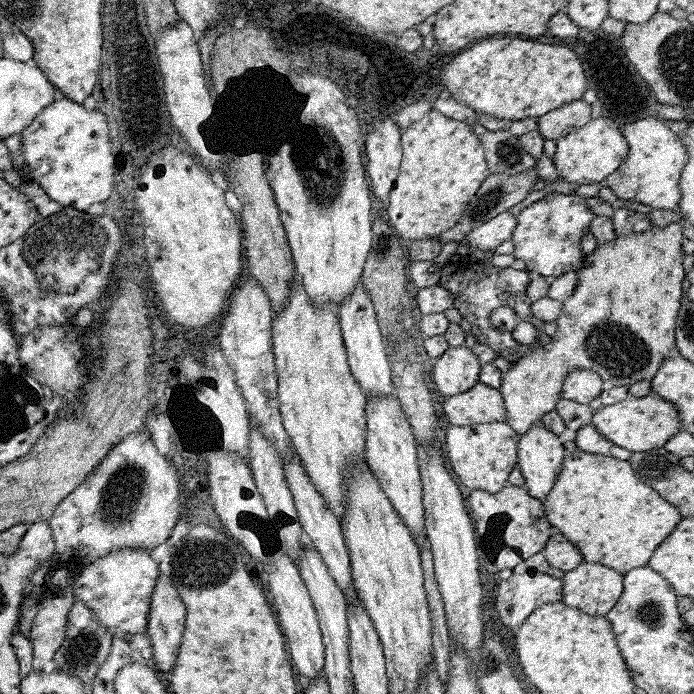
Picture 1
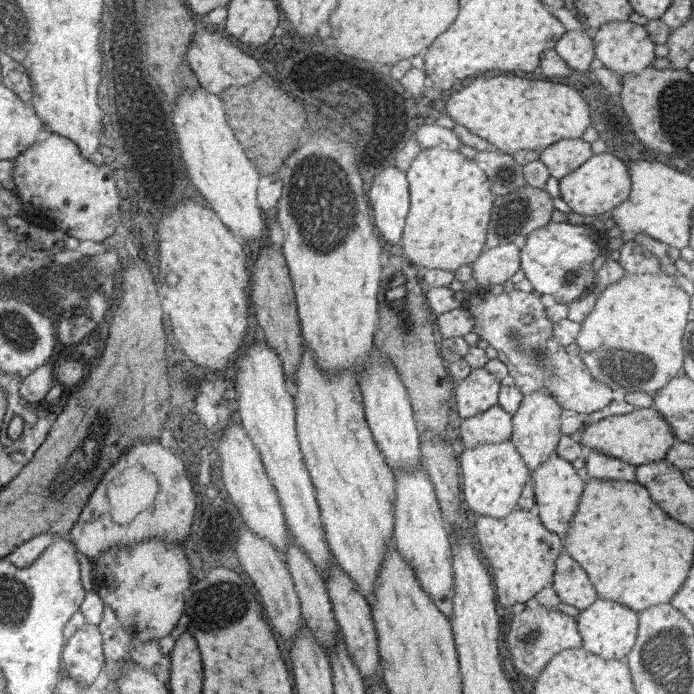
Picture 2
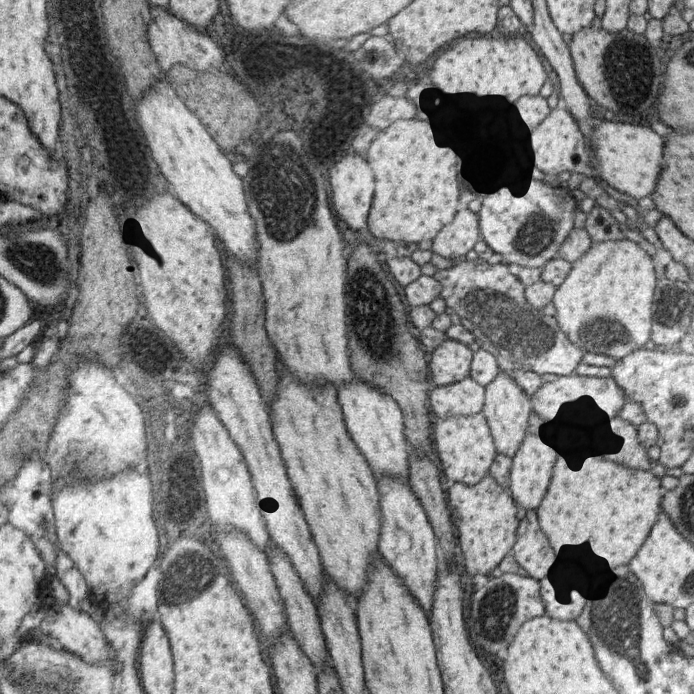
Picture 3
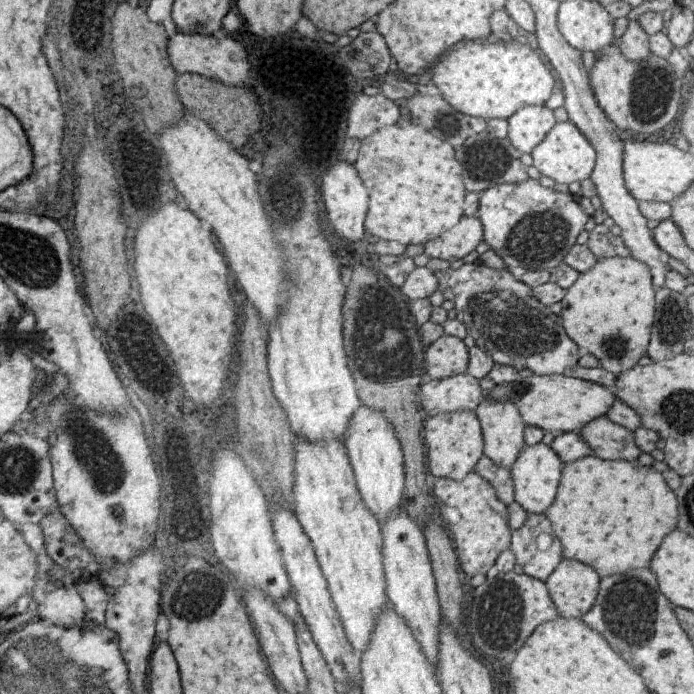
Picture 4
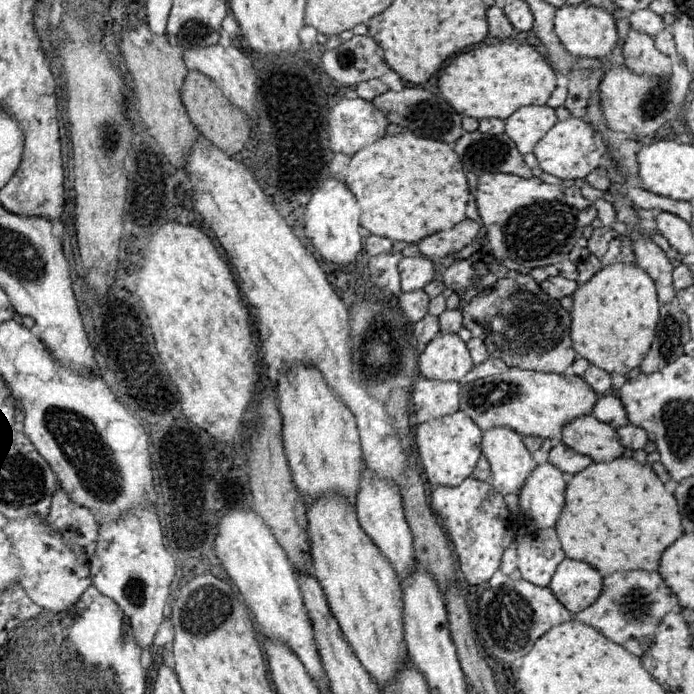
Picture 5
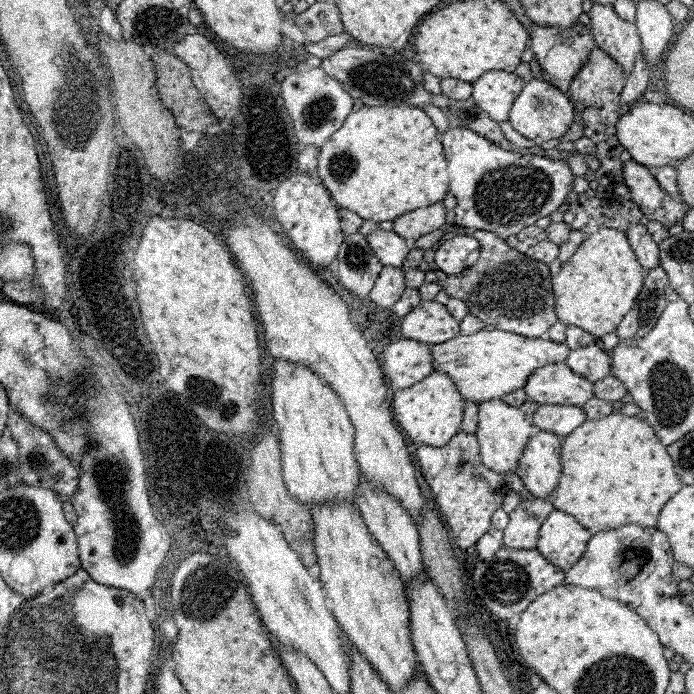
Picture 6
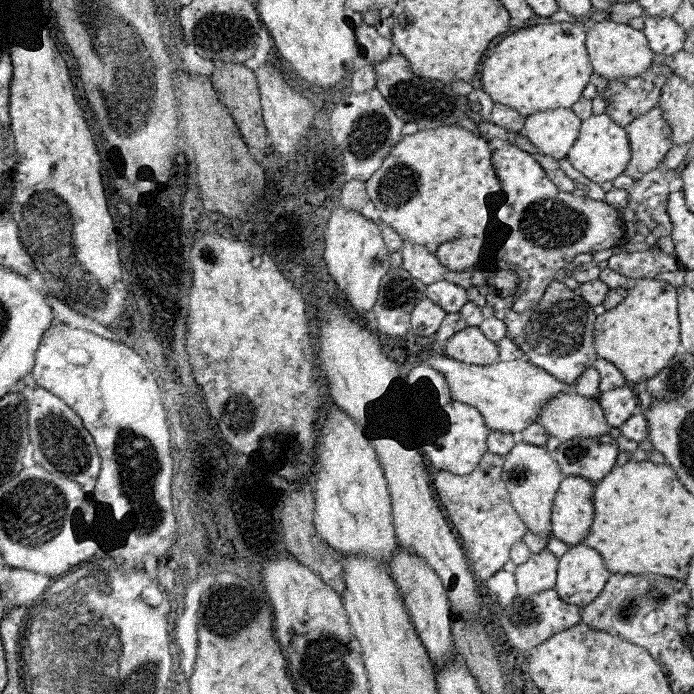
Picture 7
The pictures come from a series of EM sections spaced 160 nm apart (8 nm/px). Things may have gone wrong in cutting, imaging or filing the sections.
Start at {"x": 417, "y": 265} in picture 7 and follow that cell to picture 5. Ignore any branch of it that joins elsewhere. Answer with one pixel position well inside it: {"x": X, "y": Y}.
{"x": 415, "y": 273}

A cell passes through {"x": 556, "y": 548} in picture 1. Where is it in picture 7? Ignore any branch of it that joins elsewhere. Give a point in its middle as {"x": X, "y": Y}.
{"x": 538, "y": 574}

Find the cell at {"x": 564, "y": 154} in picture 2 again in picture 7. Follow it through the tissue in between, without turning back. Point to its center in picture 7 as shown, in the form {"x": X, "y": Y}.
{"x": 553, "y": 133}

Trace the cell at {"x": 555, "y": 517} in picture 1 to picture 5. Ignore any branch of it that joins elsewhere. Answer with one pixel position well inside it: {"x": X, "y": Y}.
{"x": 618, "y": 517}

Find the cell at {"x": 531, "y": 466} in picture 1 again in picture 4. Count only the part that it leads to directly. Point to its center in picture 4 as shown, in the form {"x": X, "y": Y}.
{"x": 537, "y": 472}

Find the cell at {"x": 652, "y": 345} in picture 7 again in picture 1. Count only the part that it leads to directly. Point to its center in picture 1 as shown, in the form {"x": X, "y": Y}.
{"x": 623, "y": 321}

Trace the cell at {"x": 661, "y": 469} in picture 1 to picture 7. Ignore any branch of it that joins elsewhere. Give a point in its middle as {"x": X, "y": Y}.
{"x": 569, "y": 417}

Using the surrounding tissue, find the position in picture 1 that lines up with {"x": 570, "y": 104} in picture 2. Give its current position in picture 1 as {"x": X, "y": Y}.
{"x": 575, "y": 66}

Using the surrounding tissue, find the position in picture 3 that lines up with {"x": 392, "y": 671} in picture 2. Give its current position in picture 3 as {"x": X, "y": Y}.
{"x": 362, "y": 631}

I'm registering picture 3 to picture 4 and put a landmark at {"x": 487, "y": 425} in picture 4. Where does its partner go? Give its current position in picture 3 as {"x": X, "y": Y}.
{"x": 497, "y": 429}

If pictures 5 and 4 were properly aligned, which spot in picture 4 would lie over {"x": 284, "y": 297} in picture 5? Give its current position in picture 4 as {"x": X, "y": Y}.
{"x": 288, "y": 296}

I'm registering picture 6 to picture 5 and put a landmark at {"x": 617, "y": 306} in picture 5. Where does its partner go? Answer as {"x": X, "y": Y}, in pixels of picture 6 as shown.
{"x": 594, "y": 263}

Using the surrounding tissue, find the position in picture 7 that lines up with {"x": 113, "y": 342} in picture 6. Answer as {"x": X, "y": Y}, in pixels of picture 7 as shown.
{"x": 150, "y": 340}

